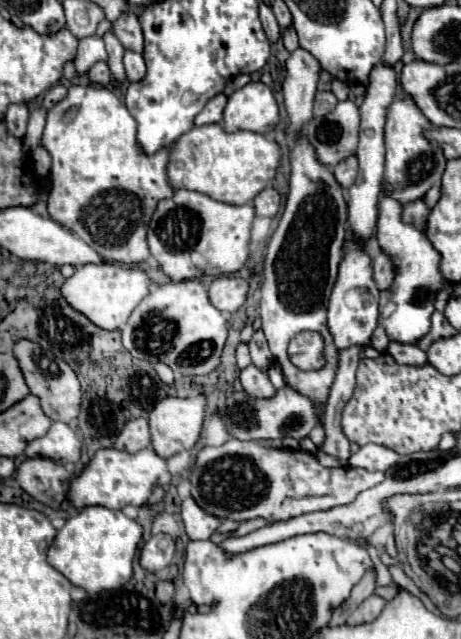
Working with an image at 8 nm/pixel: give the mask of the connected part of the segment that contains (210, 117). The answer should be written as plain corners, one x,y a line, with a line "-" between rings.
217,94
215,98
211,98
207,102
207,106
203,106
203,110
195,116
195,126
219,124
221,122
221,116
223,116
225,104
227,104
227,96
225,94

